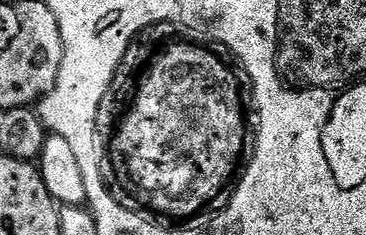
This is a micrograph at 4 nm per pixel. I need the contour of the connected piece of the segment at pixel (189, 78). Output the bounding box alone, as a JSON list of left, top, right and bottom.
[111,46,249,218]

